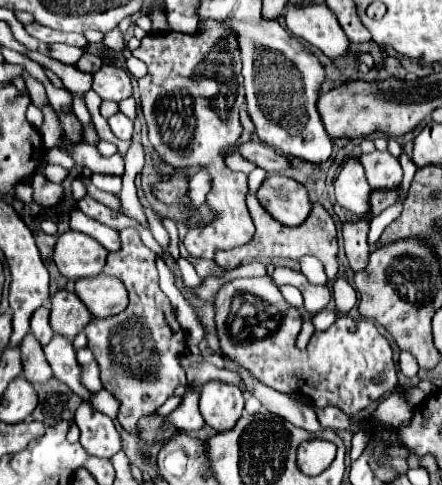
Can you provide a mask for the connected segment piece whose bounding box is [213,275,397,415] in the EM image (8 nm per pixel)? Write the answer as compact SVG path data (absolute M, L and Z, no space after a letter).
M269 275L243 277L243 279L233 279L223 283L213 299L213 307L215 307L217 335L219 335L223 353L231 361L243 365L263 385L275 387L281 393L303 393L309 399L313 399L315 407L335 405L349 415L357 415L359 411L369 407L373 401L377 401L381 395L385 395L397 385L397 367L393 359L393 349L389 341L377 331L371 319L363 319L363 317L355 319L351 315L339 315L327 331L313 333L307 349L299 351L295 347L295 339L301 331L301 315L295 307L291 307L283 299L279 287L273 283Z

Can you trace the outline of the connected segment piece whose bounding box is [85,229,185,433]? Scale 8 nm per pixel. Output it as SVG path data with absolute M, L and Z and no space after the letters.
M123 229L119 235L121 251L109 253L103 273L125 283L129 291L129 307L115 317L91 319L85 333L89 339L87 347L99 361L103 387L121 401L117 421L129 433L137 433L137 421L151 415L171 395L175 395L175 387L185 379L185 371L179 363L181 353L185 351L185 333L167 295L159 289L155 267L157 253L143 245L135 229Z

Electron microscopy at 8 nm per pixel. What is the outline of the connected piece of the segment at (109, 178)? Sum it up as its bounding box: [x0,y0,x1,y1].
[91,173,121,195]

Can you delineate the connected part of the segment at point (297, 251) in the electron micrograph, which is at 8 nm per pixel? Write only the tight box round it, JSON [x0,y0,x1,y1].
[215,195,339,283]

